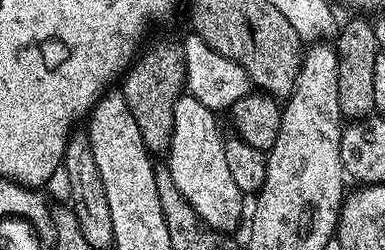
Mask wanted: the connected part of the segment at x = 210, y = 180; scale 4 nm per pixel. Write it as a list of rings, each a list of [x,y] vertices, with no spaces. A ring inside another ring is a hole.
[[[183,94],[174,105],[174,133],[166,156],[168,172],[174,177],[178,193],[192,208],[197,220],[203,226],[217,232],[232,231],[240,223],[244,211],[245,196],[240,194],[238,185],[226,166],[225,136],[220,136],[217,112],[206,109],[202,101],[190,94]]]

